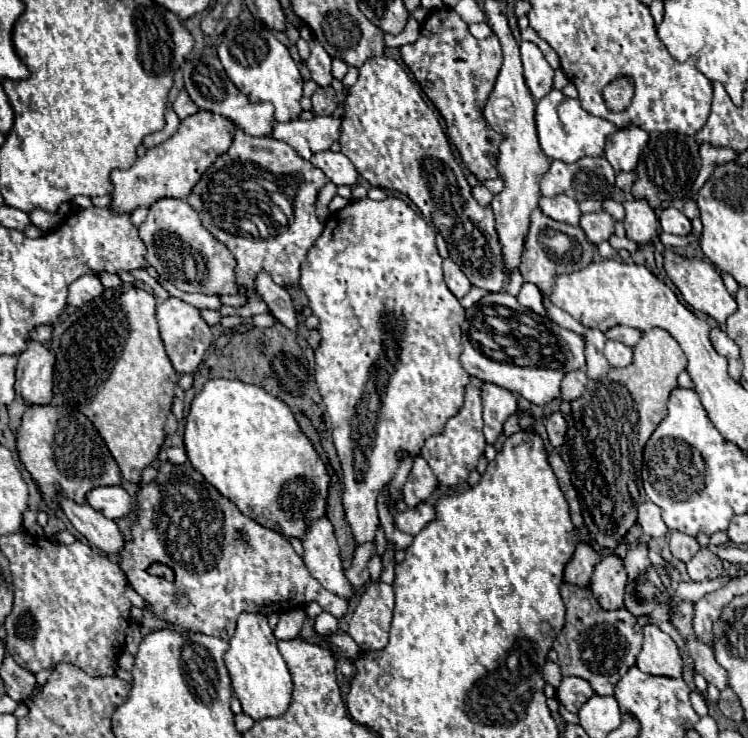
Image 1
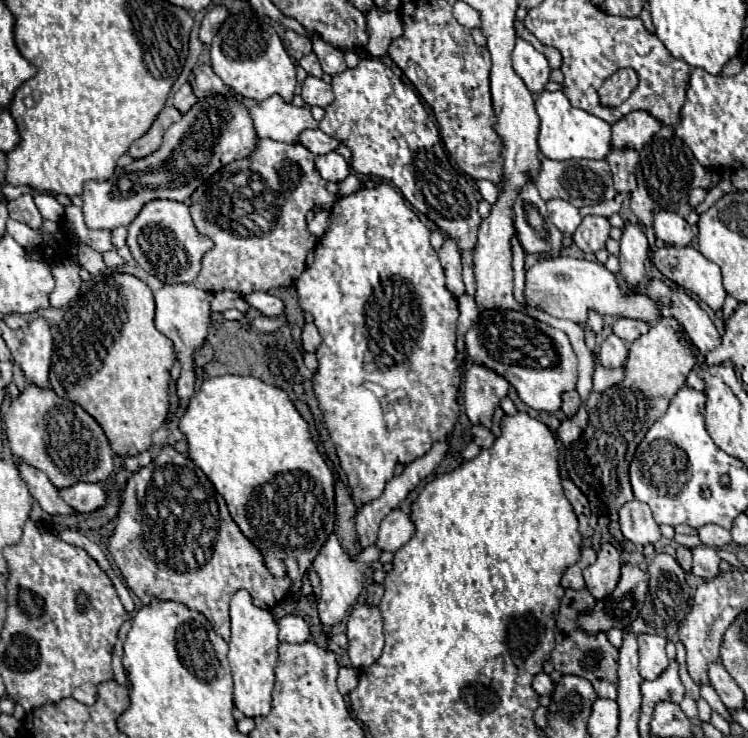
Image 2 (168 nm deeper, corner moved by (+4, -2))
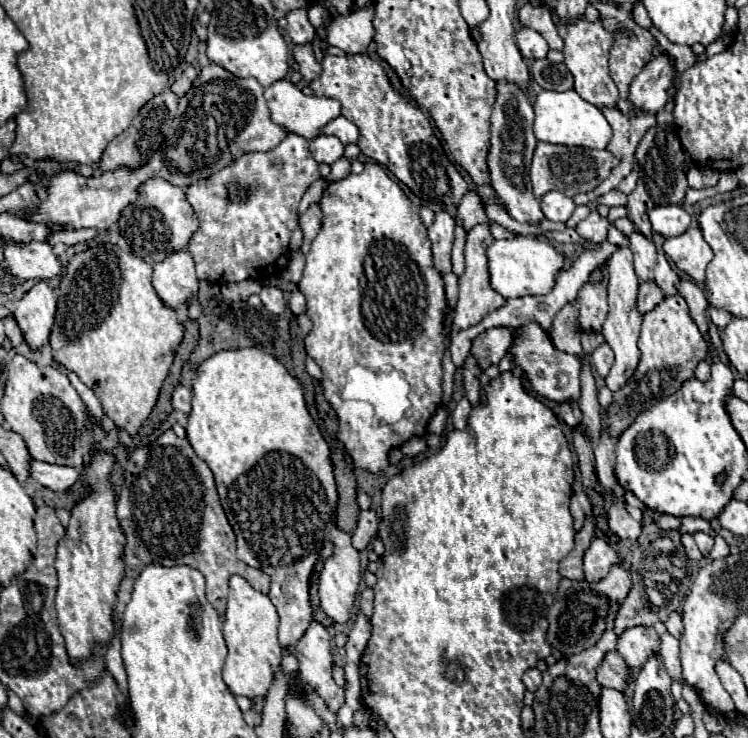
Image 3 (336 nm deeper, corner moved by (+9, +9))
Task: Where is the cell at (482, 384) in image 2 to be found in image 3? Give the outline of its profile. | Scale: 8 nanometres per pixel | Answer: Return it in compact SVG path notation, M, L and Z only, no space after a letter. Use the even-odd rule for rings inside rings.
M496 327L480 333L472 341L470 355L476 359L478 367L484 371L490 365L498 365L500 359L506 355L508 347L512 343L512 333L506 327Z

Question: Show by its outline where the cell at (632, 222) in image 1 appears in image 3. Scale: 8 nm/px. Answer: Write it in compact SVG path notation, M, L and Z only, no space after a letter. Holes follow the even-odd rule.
M620 245L616 253L612 253L612 257L608 259L608 305L609 312L602 327L602 335L605 341L614 349L614 365L606 377L606 385L610 391L620 389L628 377L636 371L638 359L640 359L640 351L636 347L636 341L639 339L640 323L642 317L636 311L636 295L638 295L638 279L634 275L634 267L632 267L632 251L626 245Z

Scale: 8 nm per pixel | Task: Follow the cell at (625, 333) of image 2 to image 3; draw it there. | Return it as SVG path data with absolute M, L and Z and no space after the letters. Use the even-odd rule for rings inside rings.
M642 283L640 291L638 291L638 299L636 299L636 311L640 315L650 313L658 303L662 301L660 291L652 285L652 283Z

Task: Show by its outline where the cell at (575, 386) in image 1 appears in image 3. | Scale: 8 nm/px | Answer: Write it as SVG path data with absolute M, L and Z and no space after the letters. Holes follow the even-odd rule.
M578 401L560 403L560 417L566 421L568 427L576 427L582 421L582 411L578 407Z

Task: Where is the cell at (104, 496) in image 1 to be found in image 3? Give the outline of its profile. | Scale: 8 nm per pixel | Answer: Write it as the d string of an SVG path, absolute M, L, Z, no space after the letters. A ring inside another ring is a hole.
M32 461L30 477L52 491L68 491L70 487L74 487L74 483L78 483L80 473L72 467L60 467L60 465L50 465L50 463L42 463L42 461Z

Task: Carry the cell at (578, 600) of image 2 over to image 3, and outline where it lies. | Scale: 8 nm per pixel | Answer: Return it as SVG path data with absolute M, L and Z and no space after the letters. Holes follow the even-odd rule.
M608 651L604 655L604 661L596 669L596 679L600 681L602 687L612 687L616 691L626 691L628 675L628 665L626 661L618 655L618 651Z

